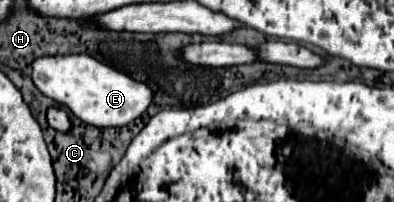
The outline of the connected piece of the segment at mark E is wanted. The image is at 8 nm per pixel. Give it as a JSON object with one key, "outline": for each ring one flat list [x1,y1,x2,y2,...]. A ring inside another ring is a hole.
{"outline":[[56,55,40,57,32,63,34,85,50,99,66,105,78,119,92,127,124,127,138,119,150,105,154,91,142,83,96,61,90,55]]}

